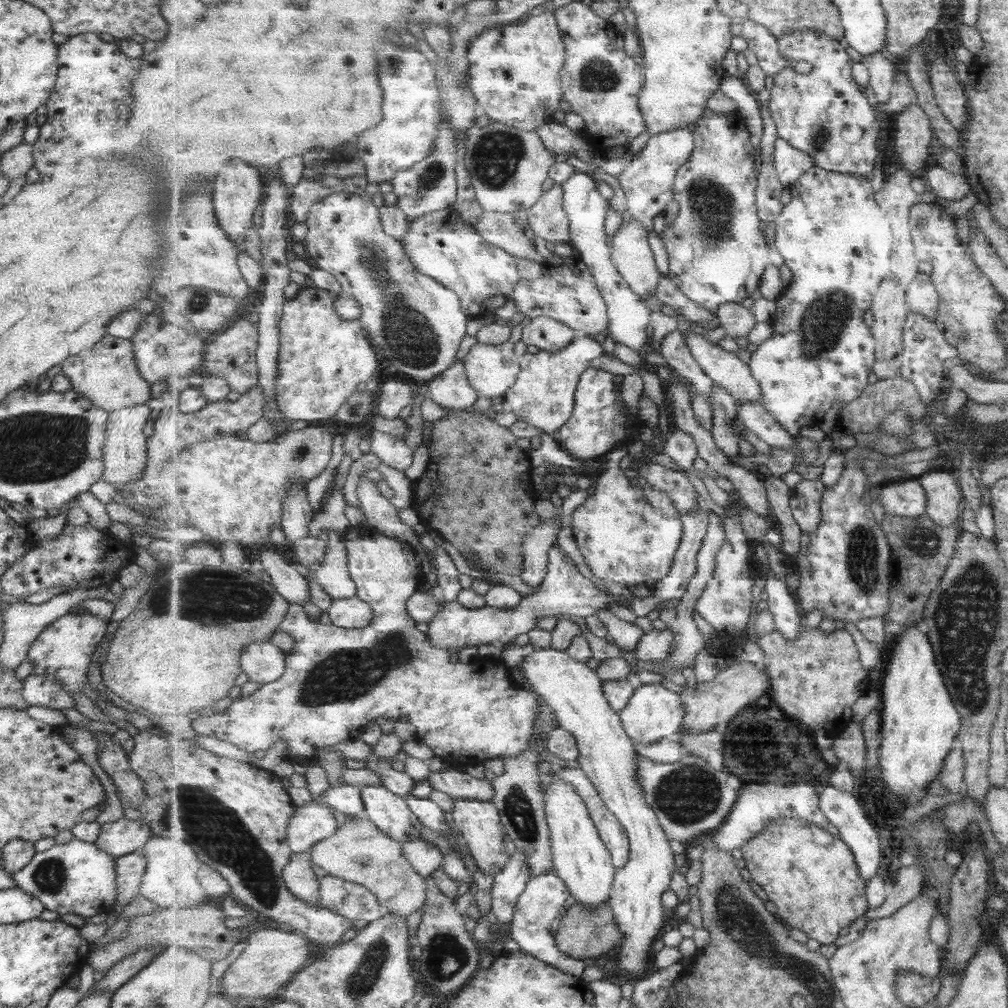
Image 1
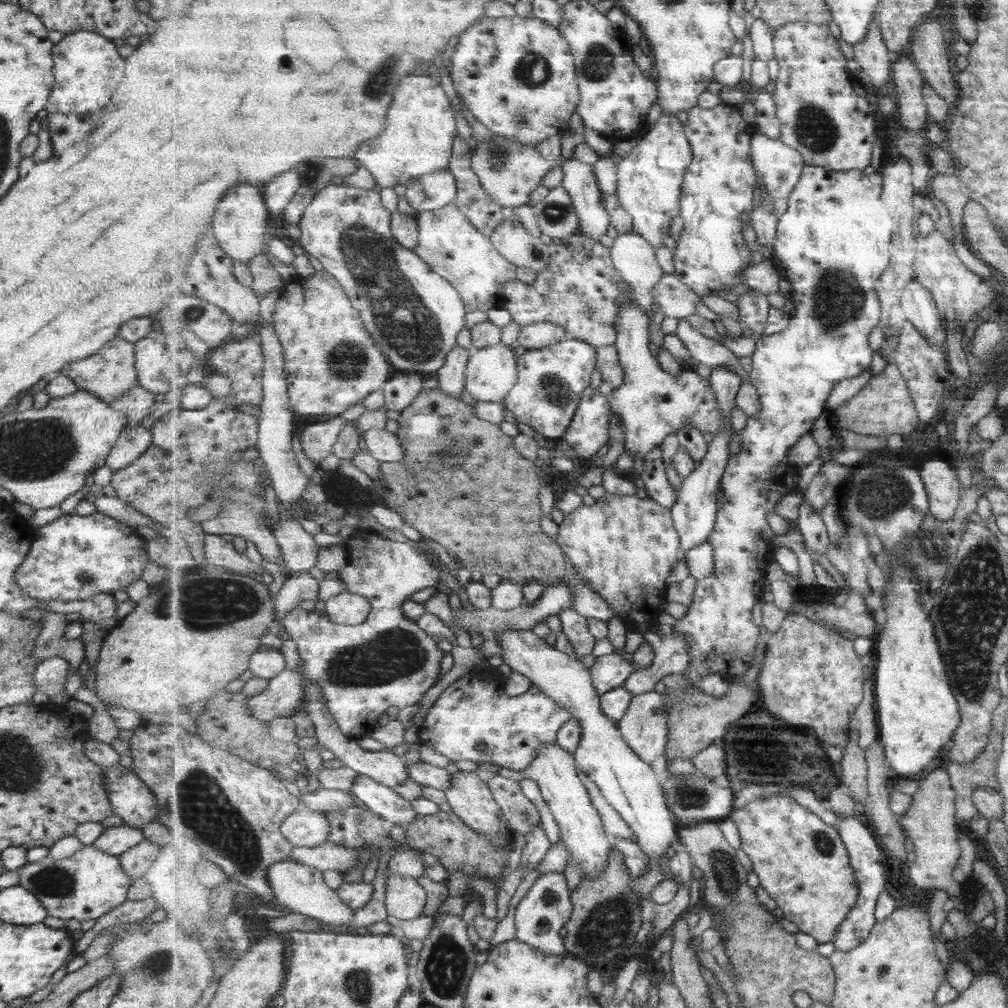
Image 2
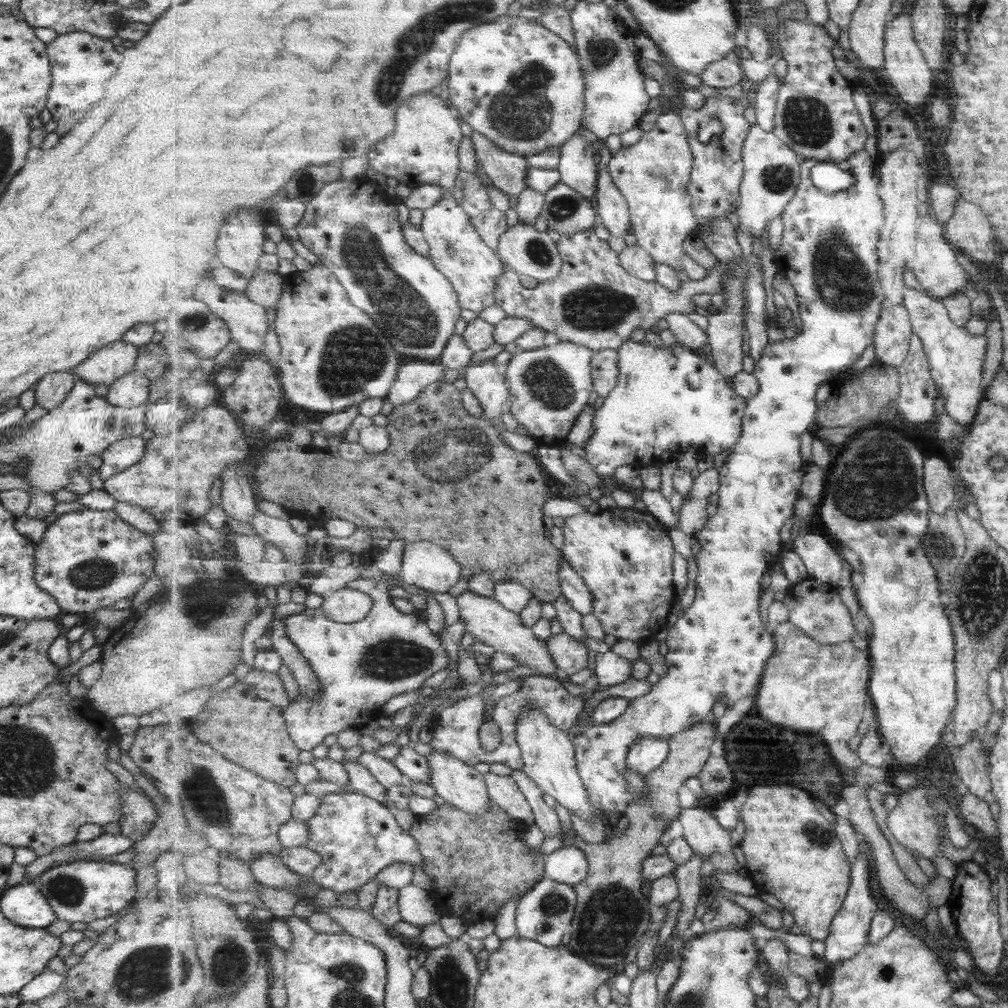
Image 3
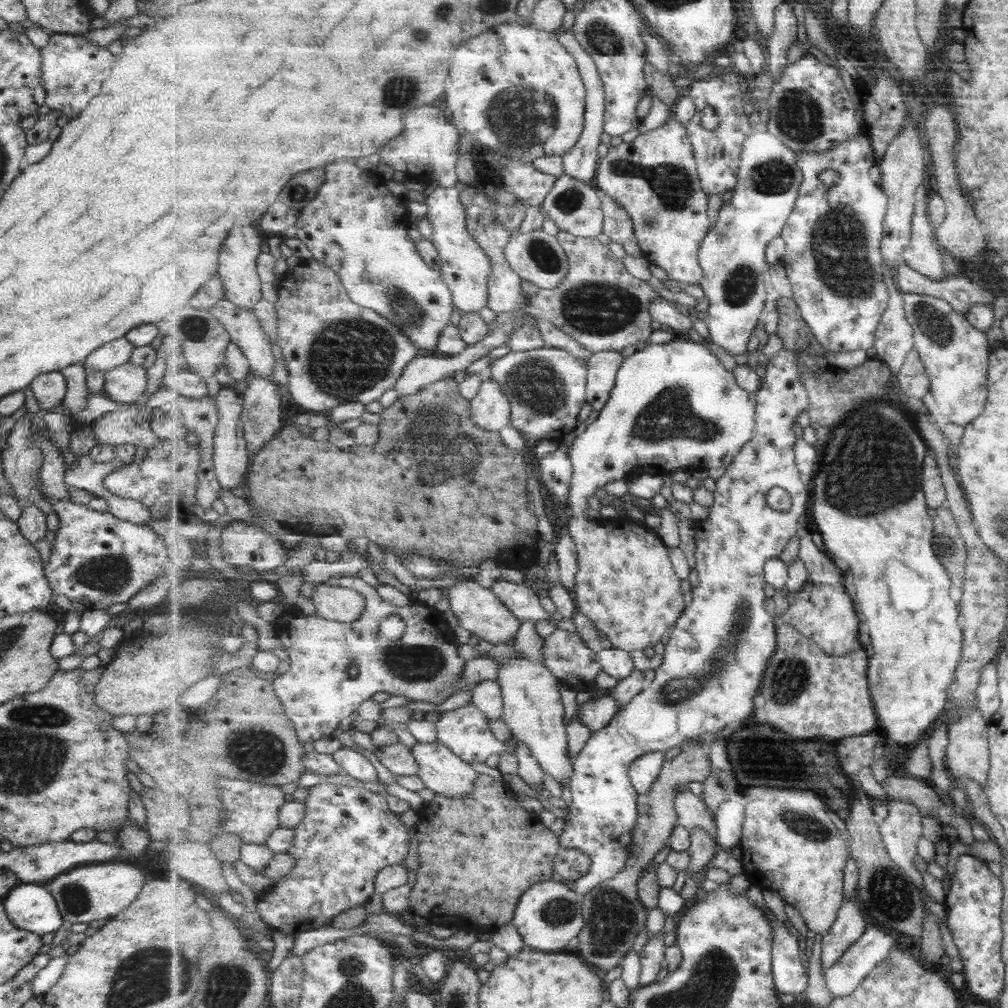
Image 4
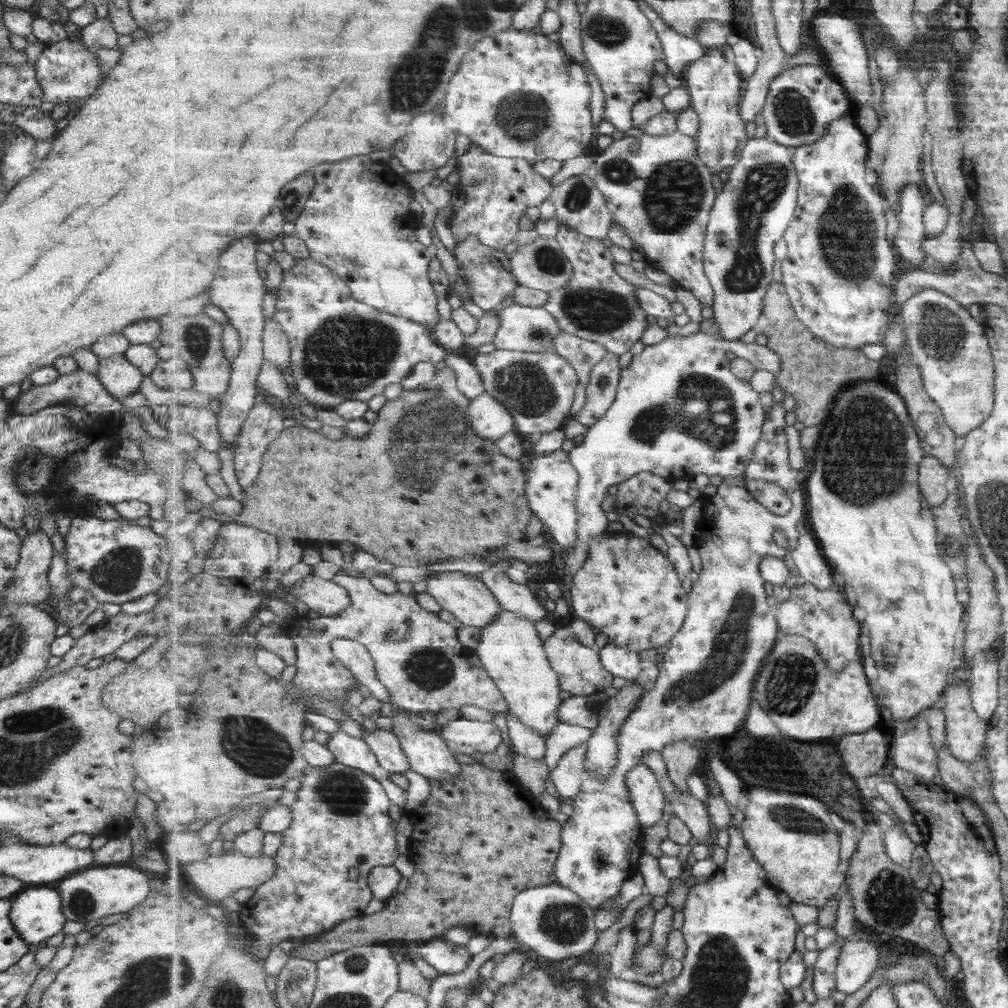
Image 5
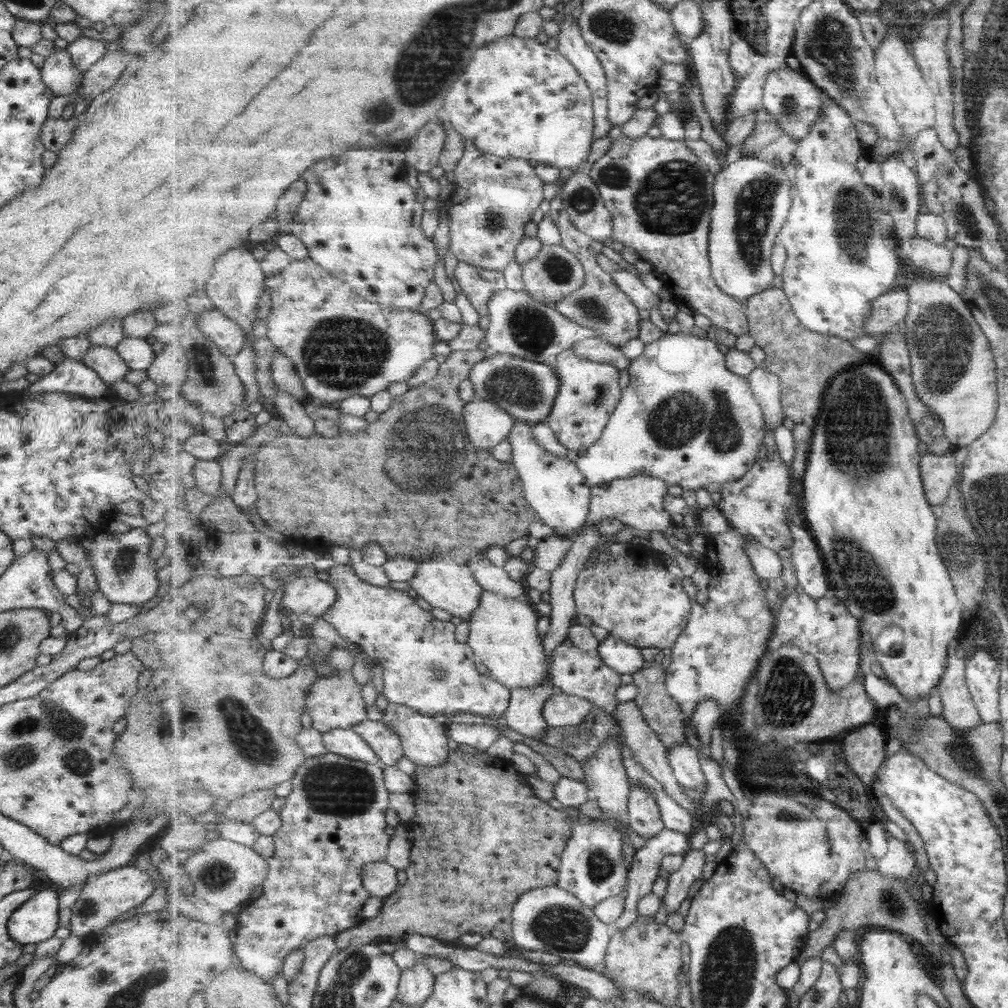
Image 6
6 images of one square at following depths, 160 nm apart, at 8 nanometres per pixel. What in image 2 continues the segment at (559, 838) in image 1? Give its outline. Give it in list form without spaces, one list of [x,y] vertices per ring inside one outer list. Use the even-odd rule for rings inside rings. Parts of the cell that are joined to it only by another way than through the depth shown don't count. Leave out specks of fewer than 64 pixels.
[[[555,742],[553,744],[547,744],[540,746],[536,757],[531,765],[529,765],[523,771],[514,771],[509,768],[499,767],[497,770],[496,778],[519,781],[525,780],[525,778],[533,779],[541,790],[541,794],[544,801],[549,808],[550,813],[555,818],[555,822],[559,828],[560,841],[563,842],[563,846],[567,846],[569,850],[569,859],[567,861],[575,861],[575,864],[581,872],[581,880],[597,880],[605,874],[608,862],[611,860],[613,845],[611,837],[605,832],[603,828],[603,822],[601,822],[601,816],[597,812],[597,808],[591,804],[591,796],[585,788],[585,784],[581,782],[581,778],[577,776],[578,762],[571,751],[563,748],[559,743]]]

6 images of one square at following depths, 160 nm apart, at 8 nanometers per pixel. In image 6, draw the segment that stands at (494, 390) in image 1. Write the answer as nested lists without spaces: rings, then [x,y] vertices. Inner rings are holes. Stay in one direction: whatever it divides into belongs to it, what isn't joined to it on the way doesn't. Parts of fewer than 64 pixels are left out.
[[[489,400],[469,402],[465,406],[464,419],[473,446],[490,451],[508,440],[516,423],[512,414]]]

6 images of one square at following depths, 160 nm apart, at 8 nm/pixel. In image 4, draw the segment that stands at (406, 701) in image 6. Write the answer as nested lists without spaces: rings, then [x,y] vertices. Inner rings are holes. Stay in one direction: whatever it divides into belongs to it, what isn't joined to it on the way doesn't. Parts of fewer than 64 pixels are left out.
[[[333,577],[328,580],[331,585],[352,588],[364,595],[367,610],[355,622],[338,622],[323,619],[318,615],[290,616],[284,614],[275,623],[274,628],[282,646],[288,653],[291,668],[273,681],[277,698],[285,708],[285,715],[292,719],[301,742],[315,742],[325,736],[333,736],[339,724],[349,718],[363,700],[369,700],[377,692],[388,692],[390,695],[403,696],[411,701],[425,701],[431,704],[443,704],[454,694],[450,686],[461,680],[466,660],[459,656],[459,643],[453,635],[452,628],[447,625],[444,614],[430,606],[395,606],[387,602],[380,591],[367,584],[359,577]],[[389,616],[399,616],[405,620],[407,630],[401,640],[389,642],[381,638],[379,624]],[[470,701],[467,705],[454,710],[445,711],[436,722],[438,741],[448,746],[465,762],[485,762],[489,756],[500,756],[504,752],[516,752],[517,742],[501,742],[495,738],[490,727],[490,720],[481,712],[477,705]]]

